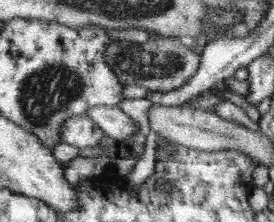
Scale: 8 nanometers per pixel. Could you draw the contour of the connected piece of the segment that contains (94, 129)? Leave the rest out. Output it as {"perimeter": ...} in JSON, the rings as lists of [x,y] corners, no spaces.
{"perimeter":[[[73,116],[60,129],[62,141],[77,148],[92,148],[104,139],[104,129],[89,116]]]}

